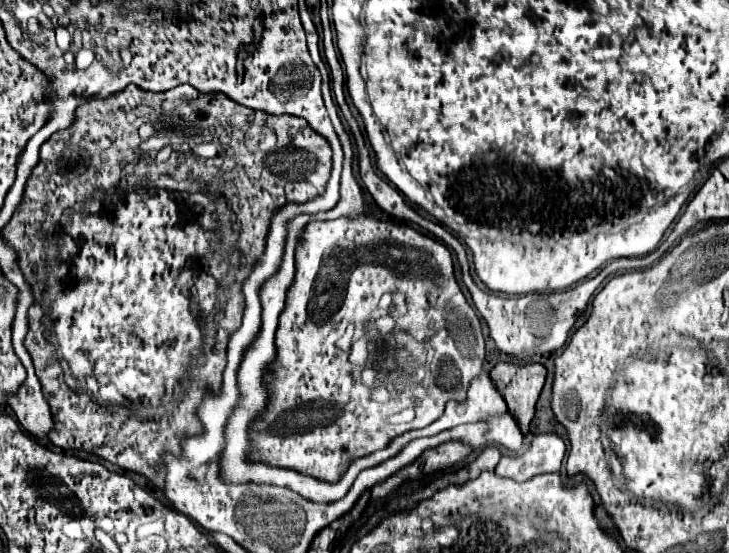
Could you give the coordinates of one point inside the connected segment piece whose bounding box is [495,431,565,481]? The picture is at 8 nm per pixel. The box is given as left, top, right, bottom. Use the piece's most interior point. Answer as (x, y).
(545, 453)

